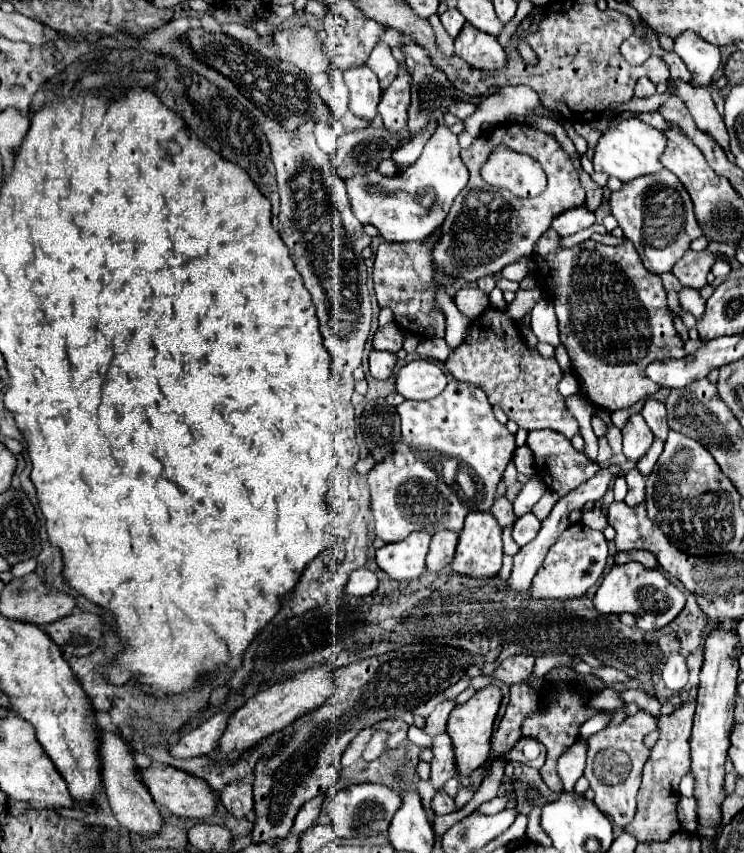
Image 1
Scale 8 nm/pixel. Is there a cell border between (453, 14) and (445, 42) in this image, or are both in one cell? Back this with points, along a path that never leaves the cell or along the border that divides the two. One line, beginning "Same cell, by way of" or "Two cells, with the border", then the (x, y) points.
Two cells, with the border (439, 15), (439, 19), (441, 19), (441, 23), (443, 24), (445, 31), (447, 31), (447, 33), (449, 33), (449, 35), (452, 38), (455, 38)

